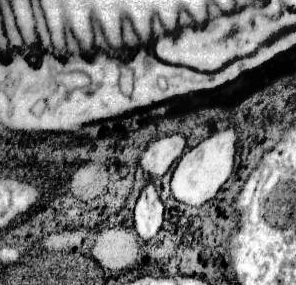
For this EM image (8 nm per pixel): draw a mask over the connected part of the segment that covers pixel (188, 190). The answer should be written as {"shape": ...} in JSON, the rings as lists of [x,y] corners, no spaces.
{"shape":[[[228,126],[222,132],[216,132],[204,138],[194,148],[186,150],[172,174],[172,196],[190,206],[202,206],[204,202],[212,200],[234,170],[236,150],[238,150],[238,126]]]}

